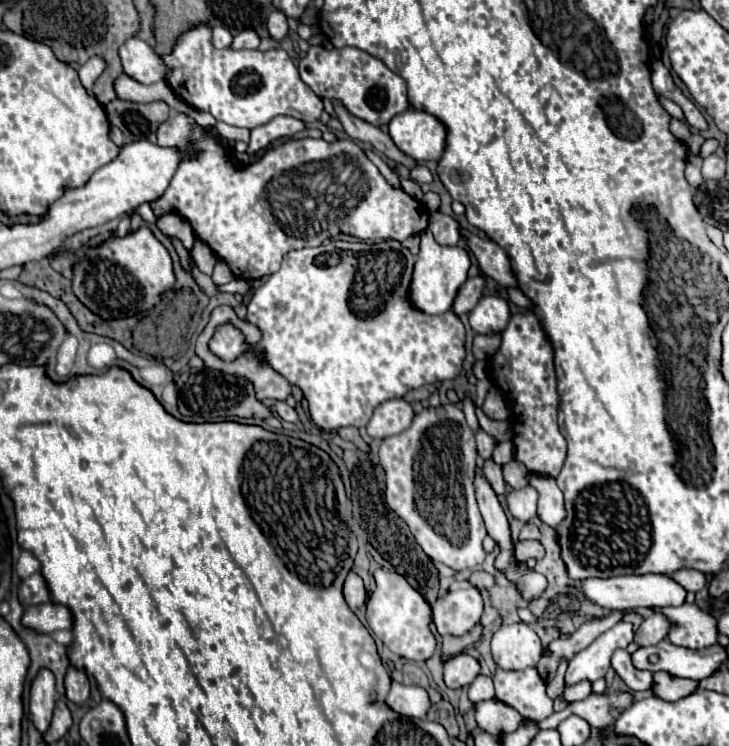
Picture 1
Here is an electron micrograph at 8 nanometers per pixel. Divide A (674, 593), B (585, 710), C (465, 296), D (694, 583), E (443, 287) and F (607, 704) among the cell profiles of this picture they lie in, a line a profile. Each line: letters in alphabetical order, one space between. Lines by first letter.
A
B F
C
D
E

